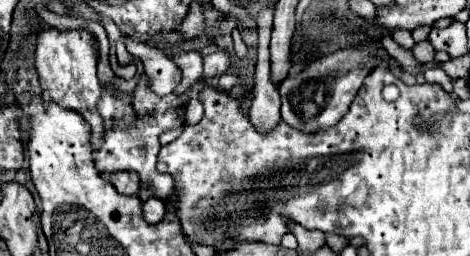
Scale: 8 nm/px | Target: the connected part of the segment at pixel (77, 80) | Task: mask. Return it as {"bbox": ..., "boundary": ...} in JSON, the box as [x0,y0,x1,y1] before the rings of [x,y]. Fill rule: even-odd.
{"bbox":[36,28,102,148],"boundary":[[[40,28],[36,34],[36,70],[40,84],[44,86],[44,100],[54,100],[56,104],[76,110],[92,126],[92,142],[96,148],[102,144],[102,118],[96,112],[96,102],[100,98],[100,82],[96,76],[96,38],[90,30],[60,30],[60,28]]]}

